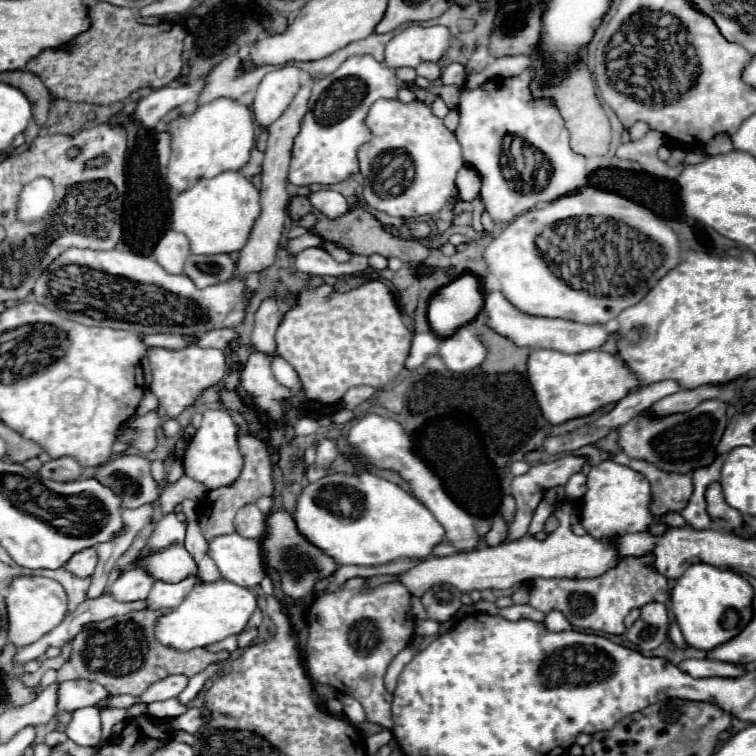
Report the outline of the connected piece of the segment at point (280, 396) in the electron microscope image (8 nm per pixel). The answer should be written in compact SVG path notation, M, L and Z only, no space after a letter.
M254 351L240 373L242 389L252 397L256 409L268 415L270 421L278 423L284 417L284 403L290 397L290 391L268 373L268 357Z

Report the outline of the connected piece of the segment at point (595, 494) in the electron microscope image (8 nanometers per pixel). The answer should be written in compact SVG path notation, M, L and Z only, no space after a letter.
M602 461L600 465L592 467L586 475L586 493L582 497L582 513L580 525L588 535L594 539L608 539L612 535L626 535L644 531L652 525L654 519L648 511L650 503L650 485L642 473L630 469L628 465L618 465L614 461Z

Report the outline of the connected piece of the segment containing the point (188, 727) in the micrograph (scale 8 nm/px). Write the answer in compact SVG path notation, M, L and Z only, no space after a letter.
M188 709L184 715L180 715L180 717L176 717L172 721L172 727L174 729L184 729L188 733L194 733L204 723L206 723L206 715L204 715L202 709Z

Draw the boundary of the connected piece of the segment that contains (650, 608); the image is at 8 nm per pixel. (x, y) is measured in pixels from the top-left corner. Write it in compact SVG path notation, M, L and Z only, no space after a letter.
M646 603L640 609L638 621L626 631L626 637L638 645L638 649L652 651L656 649L668 633L668 609L664 603Z

